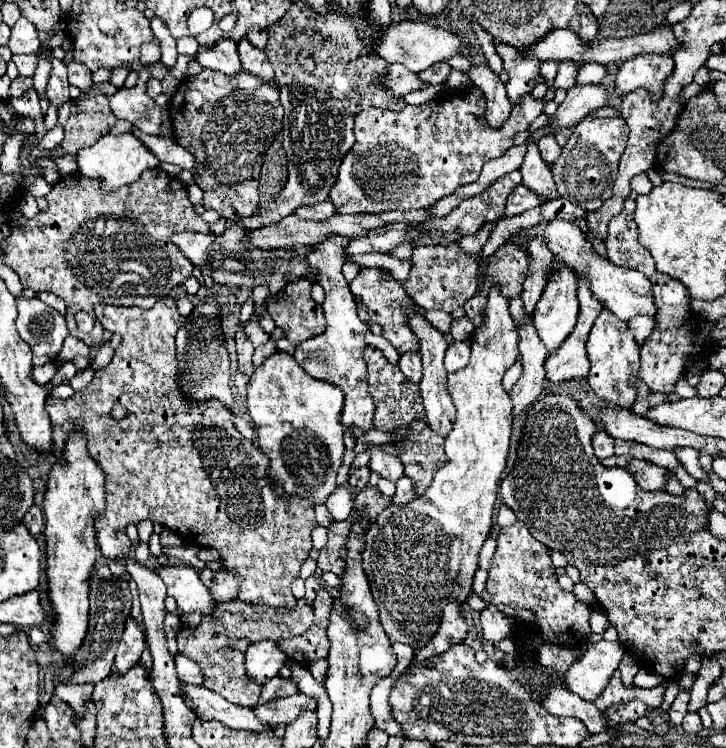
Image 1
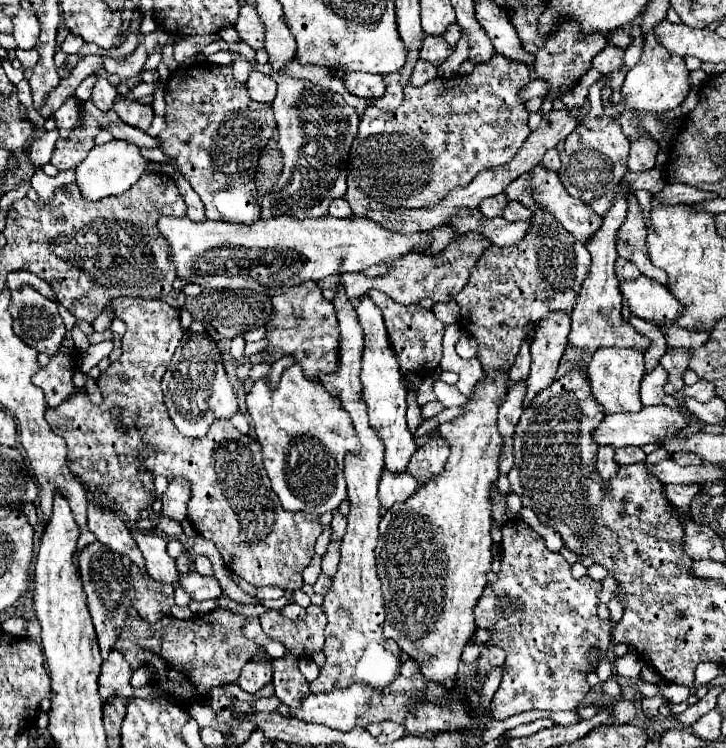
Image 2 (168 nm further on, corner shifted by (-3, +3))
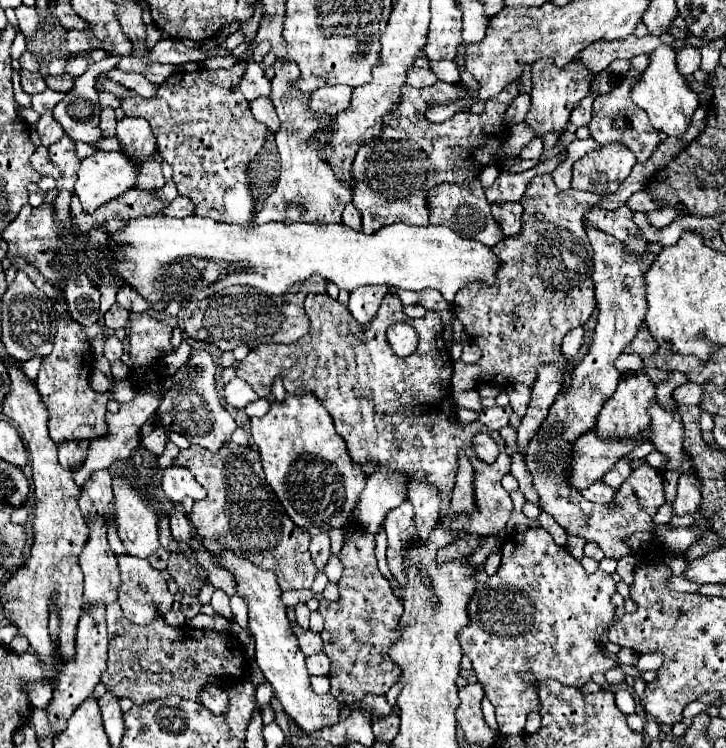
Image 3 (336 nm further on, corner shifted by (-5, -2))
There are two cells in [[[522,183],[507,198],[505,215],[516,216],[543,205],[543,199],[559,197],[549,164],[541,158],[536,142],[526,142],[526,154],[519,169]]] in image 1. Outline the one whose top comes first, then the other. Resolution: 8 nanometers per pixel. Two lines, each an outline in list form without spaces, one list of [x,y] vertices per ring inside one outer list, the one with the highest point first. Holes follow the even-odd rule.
[[[526,142],[526,154],[519,169],[522,183],[537,192],[542,199],[559,197],[549,164],[541,158],[536,142]]]
[[[521,183],[514,188],[510,197],[507,198],[505,215],[508,217],[516,216],[522,212],[527,212],[527,210],[538,208],[540,205],[543,205],[542,197]]]

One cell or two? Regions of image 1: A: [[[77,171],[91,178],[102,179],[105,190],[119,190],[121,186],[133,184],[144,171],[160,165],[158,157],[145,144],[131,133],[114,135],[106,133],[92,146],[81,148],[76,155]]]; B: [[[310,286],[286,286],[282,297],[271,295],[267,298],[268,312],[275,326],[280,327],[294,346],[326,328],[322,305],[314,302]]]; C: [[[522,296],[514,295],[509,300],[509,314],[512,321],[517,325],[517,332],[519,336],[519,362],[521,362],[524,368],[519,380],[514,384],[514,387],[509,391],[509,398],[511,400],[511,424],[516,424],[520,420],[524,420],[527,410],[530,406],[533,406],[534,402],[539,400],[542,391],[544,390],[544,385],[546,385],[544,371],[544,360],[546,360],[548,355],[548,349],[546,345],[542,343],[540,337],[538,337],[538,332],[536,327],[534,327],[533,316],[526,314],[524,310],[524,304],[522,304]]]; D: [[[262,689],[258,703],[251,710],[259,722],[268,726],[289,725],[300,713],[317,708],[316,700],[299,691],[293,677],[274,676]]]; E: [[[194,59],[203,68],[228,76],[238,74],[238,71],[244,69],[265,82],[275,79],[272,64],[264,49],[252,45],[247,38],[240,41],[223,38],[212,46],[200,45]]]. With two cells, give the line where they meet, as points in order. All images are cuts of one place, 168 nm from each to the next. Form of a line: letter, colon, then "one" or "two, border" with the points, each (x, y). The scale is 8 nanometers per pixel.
A: one
B: one
C: one
D: two, border (299, 691), (289, 695), (273, 697), (265, 702), (258, 703)
E: two, border (237, 41), (238, 57), (242, 68)

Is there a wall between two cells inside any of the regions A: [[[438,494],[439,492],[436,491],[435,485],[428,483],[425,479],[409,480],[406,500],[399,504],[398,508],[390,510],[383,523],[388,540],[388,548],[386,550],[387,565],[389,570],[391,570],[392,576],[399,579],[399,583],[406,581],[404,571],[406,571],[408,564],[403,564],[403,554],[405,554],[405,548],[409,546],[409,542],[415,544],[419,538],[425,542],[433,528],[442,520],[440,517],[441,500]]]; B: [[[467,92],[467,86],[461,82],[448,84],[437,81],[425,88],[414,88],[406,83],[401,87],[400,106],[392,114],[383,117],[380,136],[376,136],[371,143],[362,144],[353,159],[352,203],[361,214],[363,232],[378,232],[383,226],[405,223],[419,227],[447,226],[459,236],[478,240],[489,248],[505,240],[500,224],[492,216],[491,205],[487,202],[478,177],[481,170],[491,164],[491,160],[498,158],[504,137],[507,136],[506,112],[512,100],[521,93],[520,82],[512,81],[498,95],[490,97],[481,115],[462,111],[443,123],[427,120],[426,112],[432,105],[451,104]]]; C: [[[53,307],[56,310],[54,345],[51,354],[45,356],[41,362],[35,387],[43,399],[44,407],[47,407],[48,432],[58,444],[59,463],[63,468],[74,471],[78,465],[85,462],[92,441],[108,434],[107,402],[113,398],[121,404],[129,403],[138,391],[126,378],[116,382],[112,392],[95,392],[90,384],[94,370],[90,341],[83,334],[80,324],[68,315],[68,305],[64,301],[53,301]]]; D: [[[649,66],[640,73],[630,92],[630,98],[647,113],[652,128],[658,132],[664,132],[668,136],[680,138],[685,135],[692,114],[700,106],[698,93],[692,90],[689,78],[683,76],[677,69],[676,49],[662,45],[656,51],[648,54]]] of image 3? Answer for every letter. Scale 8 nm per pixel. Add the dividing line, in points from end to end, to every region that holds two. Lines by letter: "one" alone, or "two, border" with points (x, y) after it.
A: two, border (407, 497), (413, 509), (414, 524), (419, 537)
B: two, border (477, 178), (475, 177), (465, 187), (446, 182), (436, 185), (426, 195), (430, 224)
C: two, border (92, 440), (90, 438), (73, 438), (67, 439), (58, 445)
D: one

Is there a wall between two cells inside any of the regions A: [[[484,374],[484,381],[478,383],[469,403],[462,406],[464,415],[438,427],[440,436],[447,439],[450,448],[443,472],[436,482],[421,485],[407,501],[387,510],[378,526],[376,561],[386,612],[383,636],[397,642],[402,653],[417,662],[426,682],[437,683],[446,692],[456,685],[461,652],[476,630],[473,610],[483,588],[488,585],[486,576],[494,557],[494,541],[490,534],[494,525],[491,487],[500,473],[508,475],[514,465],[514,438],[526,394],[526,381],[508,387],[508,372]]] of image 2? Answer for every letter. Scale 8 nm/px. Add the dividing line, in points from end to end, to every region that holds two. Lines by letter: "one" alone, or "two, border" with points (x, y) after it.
A: two, border (508, 387), (497, 411), (497, 429), (502, 438), (497, 464), (500, 472)

